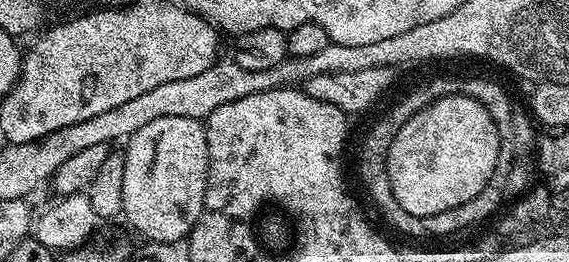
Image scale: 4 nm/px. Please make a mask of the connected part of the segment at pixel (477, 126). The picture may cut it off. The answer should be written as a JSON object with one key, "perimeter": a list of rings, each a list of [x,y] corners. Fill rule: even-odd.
{"perimeter":[[[463,95],[443,96],[440,100],[425,106],[419,113],[413,114],[397,136],[393,146],[389,146],[387,155],[387,173],[393,198],[401,202],[401,210],[420,218],[432,217],[443,210],[467,203],[484,190],[498,164],[499,138],[497,126],[489,111],[473,97]]]}

